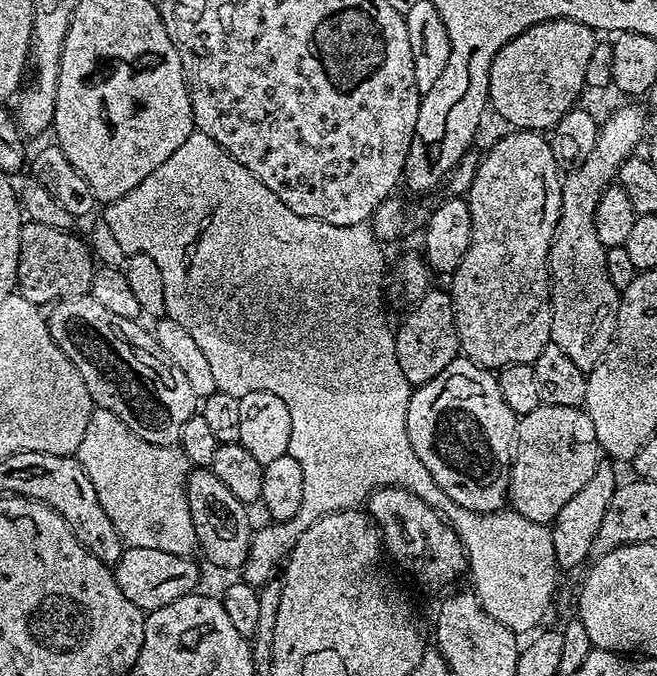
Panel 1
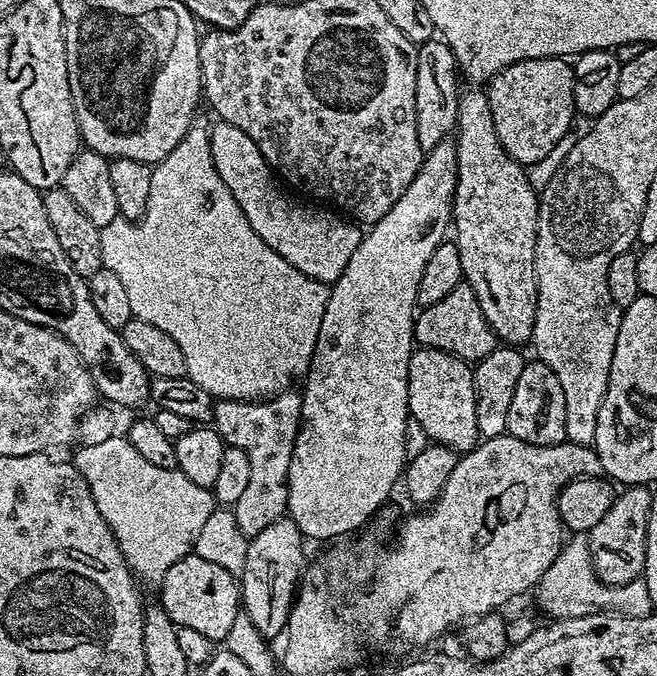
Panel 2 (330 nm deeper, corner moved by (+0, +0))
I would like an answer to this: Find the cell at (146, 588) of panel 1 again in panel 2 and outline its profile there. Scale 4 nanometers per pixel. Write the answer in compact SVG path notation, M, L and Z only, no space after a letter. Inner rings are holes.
M195 554L182 557L159 581L158 602L170 614L177 628L199 630L214 642L224 642L236 615L242 610L242 593L235 575Z

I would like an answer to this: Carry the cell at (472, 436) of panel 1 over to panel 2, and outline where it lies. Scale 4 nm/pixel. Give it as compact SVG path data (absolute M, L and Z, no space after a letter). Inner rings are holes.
M417 347L408 359L408 414L411 419L426 430L429 441L446 446L452 452L463 454L471 452L482 437L478 430L478 414L476 413L476 391L472 381L473 369L469 361L459 360L442 350Z

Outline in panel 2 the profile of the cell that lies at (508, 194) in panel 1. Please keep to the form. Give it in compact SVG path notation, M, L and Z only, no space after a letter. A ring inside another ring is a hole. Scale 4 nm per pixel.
M481 93L461 95L455 136L456 198L452 201L452 214L454 243L462 258L463 283L474 290L474 298L478 298L478 306L482 306L482 314L501 345L527 345L532 339L538 306L537 189L528 181L525 165L519 164L502 146Z

